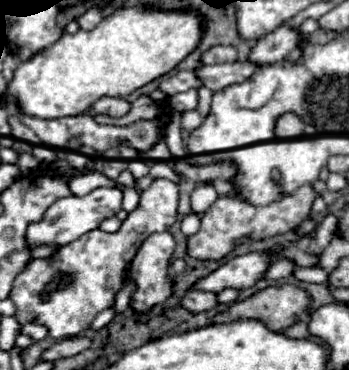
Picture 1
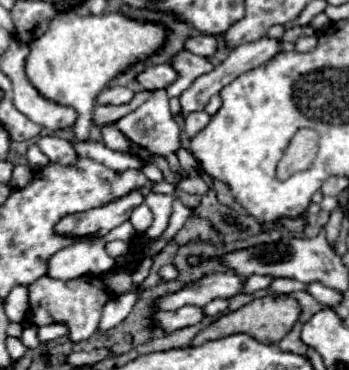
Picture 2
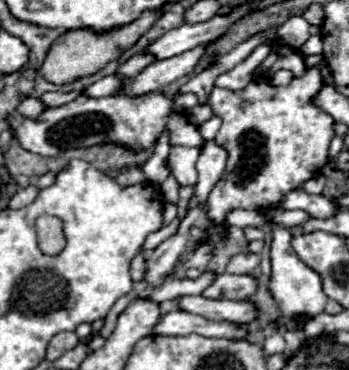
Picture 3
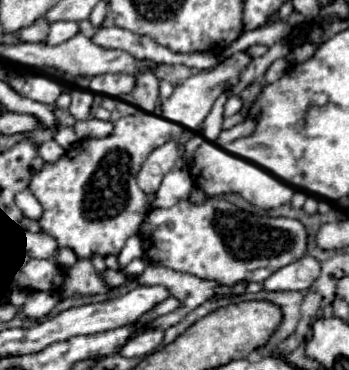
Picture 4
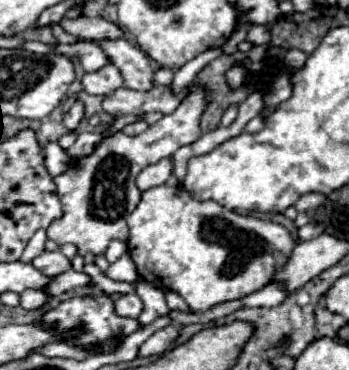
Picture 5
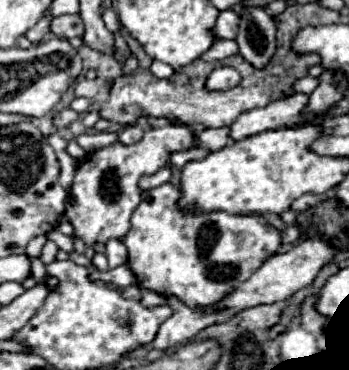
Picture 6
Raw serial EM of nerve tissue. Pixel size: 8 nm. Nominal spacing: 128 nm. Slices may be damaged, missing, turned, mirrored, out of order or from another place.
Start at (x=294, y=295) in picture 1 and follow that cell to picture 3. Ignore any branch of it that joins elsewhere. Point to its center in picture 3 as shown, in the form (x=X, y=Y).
(x=75, y=54)

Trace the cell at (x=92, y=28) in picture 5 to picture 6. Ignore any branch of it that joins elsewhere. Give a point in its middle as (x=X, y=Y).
(x=68, y=26)

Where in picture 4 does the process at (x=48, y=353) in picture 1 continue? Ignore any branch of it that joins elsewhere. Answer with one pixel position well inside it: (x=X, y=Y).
(x=142, y=346)

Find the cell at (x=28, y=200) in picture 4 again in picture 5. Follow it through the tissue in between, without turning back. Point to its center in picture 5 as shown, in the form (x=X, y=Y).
(x=37, y=245)

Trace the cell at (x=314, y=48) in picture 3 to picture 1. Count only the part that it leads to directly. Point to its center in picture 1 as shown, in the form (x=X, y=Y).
(x=4, y=308)

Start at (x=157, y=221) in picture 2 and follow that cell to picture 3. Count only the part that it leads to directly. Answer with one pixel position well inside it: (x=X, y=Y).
(x=181, y=162)

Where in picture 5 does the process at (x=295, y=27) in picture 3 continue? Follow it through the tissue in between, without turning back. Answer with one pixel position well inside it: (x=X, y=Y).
(x=29, y=300)

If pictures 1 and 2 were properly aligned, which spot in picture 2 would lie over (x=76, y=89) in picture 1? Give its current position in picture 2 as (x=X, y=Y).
(x=76, y=77)

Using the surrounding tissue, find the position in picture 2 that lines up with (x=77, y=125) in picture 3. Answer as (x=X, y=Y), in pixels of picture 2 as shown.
(x=263, y=258)

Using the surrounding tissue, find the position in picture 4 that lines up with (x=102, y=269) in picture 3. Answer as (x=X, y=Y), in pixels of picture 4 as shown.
(x=253, y=122)

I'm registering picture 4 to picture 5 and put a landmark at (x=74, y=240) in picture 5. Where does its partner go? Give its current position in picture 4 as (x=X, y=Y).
(x=80, y=229)

